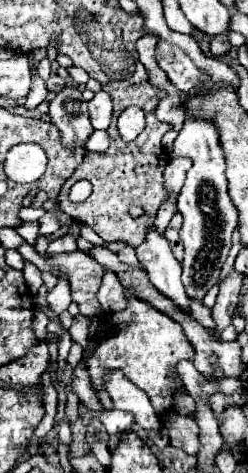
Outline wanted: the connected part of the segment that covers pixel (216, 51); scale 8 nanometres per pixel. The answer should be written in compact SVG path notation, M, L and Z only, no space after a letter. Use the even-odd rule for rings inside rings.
M228 27L226 33L216 35L216 37L210 41L210 53L212 53L214 57L222 57L222 55L226 55L226 53L232 49L232 45L228 45L228 33L230 33L230 31L232 31L232 29Z

